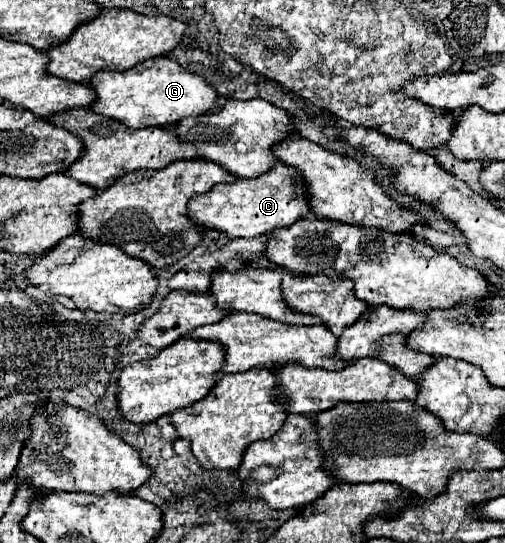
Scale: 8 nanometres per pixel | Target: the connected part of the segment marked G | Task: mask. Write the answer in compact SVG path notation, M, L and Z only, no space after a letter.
M154 57L122 73L102 71L96 73L88 83L98 97L92 105L92 111L118 119L132 129L174 125L180 123L184 117L214 113L222 107L220 95L214 85L204 81L200 75L180 67L180 63L170 57Z

